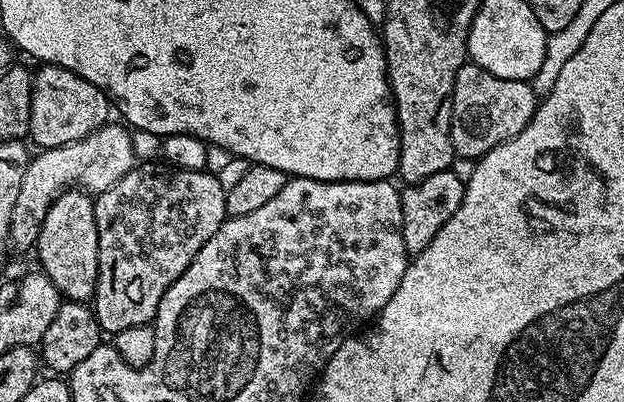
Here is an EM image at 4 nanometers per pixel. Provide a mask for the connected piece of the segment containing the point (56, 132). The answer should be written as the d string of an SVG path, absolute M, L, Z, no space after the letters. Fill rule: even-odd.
M41 64L38 69L33 72L28 135L28 139L34 145L38 144L38 149L67 146L67 142L79 142L79 138L87 138L93 131L110 123L111 101L98 84L87 82L87 78L58 64Z

